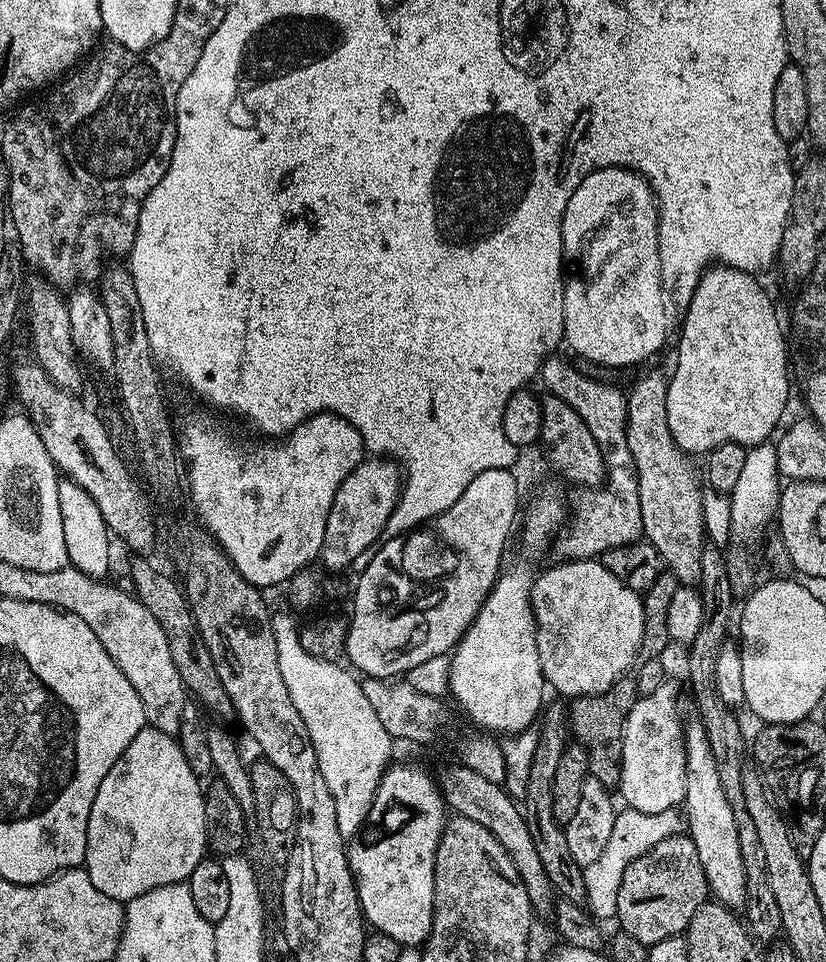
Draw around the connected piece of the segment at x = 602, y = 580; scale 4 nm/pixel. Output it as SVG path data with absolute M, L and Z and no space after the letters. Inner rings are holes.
M599 559L556 563L560 564L546 569L540 577L537 575L531 585L532 612L536 622L542 674L551 691L553 688L567 698L597 696L610 690L610 686L614 686L614 682L618 682L637 663L636 656L641 655L642 630L646 626L644 602L641 593L618 582L618 578L614 578L614 574L610 574L610 570L606 570Z

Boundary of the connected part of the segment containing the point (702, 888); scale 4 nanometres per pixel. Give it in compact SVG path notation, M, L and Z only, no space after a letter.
M677 834L658 842L649 852L634 858L634 862L626 866L626 874L622 874L622 886L618 886L615 919L620 920L619 927L623 932L638 938L638 942L651 946L671 936L687 933L688 923L709 896L706 874L702 870L702 863L699 861L694 842L687 834Z

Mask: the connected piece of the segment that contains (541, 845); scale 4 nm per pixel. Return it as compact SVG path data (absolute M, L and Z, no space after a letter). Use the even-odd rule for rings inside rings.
M549 703L543 711L540 724L541 722L542 728L538 730L539 742L534 754L536 764L534 764L532 782L530 782L530 798L528 798L528 814L526 816L527 826L542 863L542 868L544 868L552 887L559 892L563 899L582 904L586 902L584 869L571 857L570 846L567 845L564 829L550 813L550 788L548 788L554 766L558 762L558 756L560 756L562 739L570 738L567 707L563 703L561 705L550 705Z

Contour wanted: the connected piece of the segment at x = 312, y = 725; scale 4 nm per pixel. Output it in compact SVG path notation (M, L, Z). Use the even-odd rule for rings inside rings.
M277 611L272 617L272 629L274 642L278 646L278 670L282 670L282 682L286 682L286 690L290 690L290 702L294 702L298 714L302 714L302 722L306 722L314 754L318 754L318 770L322 770L322 778L326 778L326 786L334 798L334 814L338 814L338 834L352 838L363 826L376 787L393 759L394 739L374 714L369 699L363 694L361 681L343 663L314 658L306 654L306 650L302 650L297 621L294 622L286 613Z

